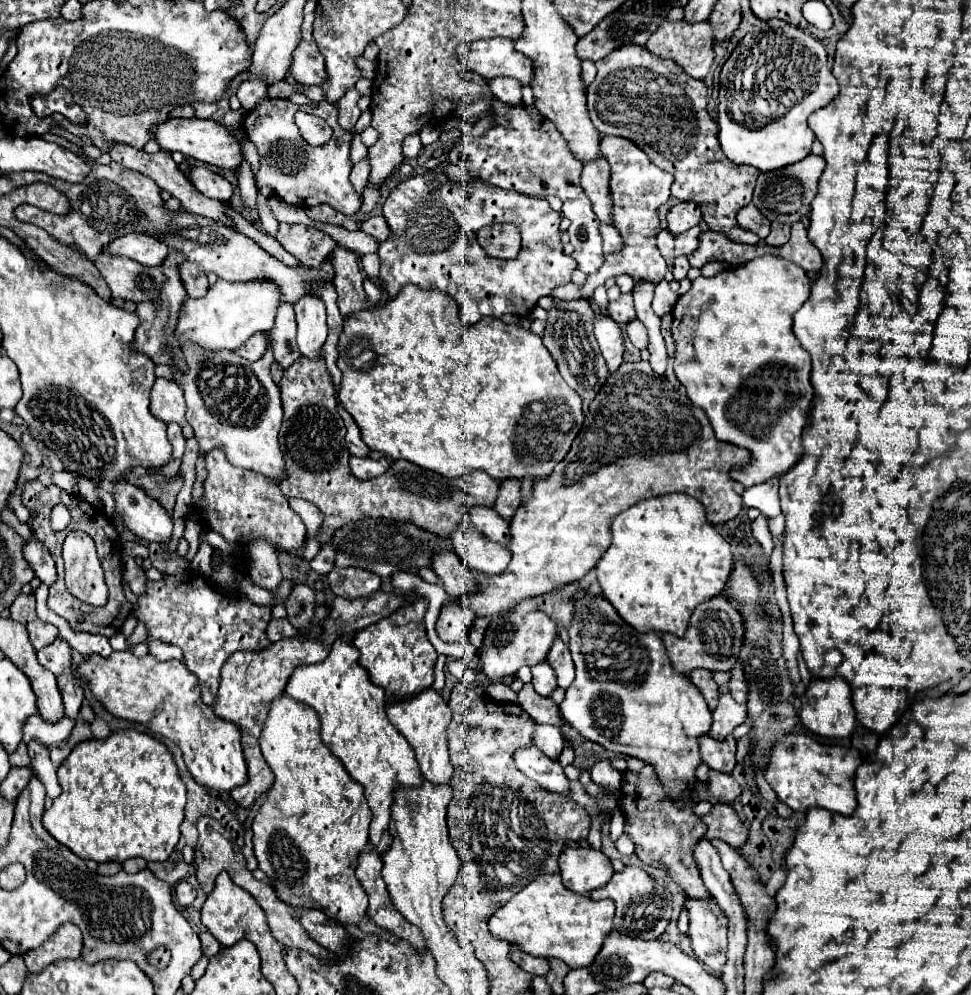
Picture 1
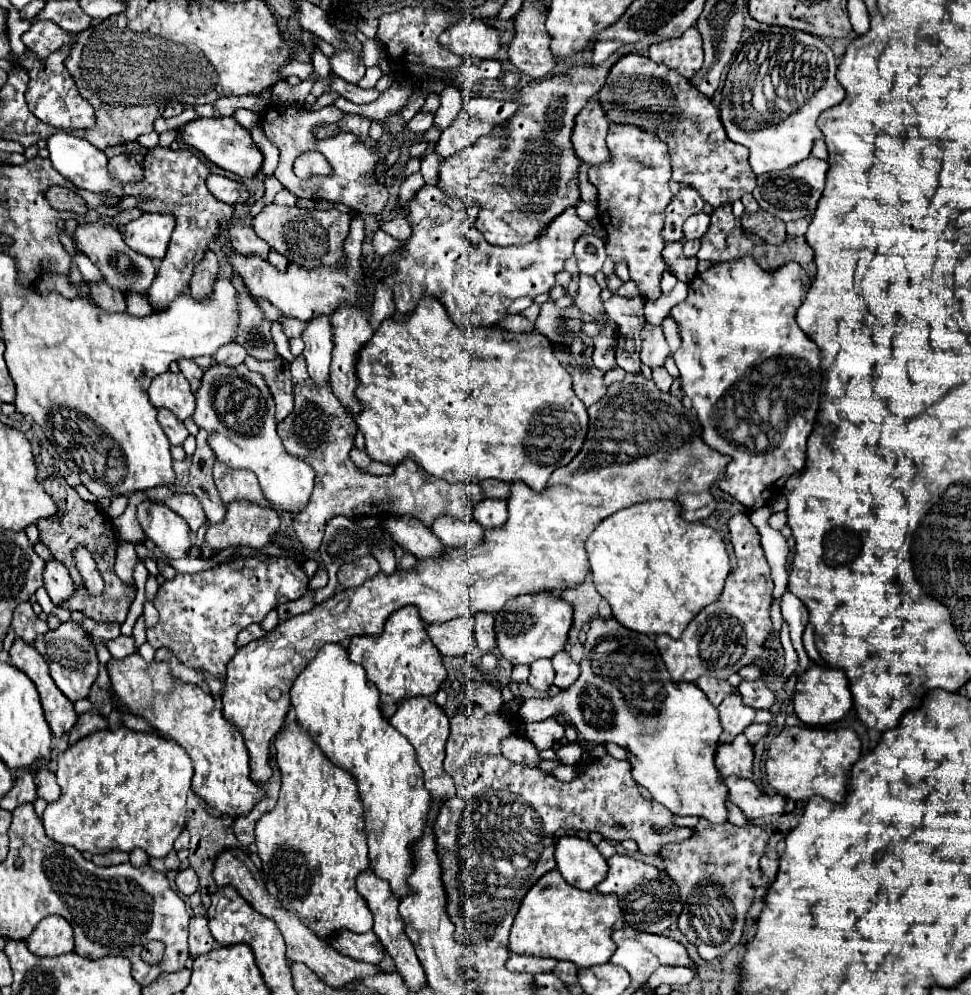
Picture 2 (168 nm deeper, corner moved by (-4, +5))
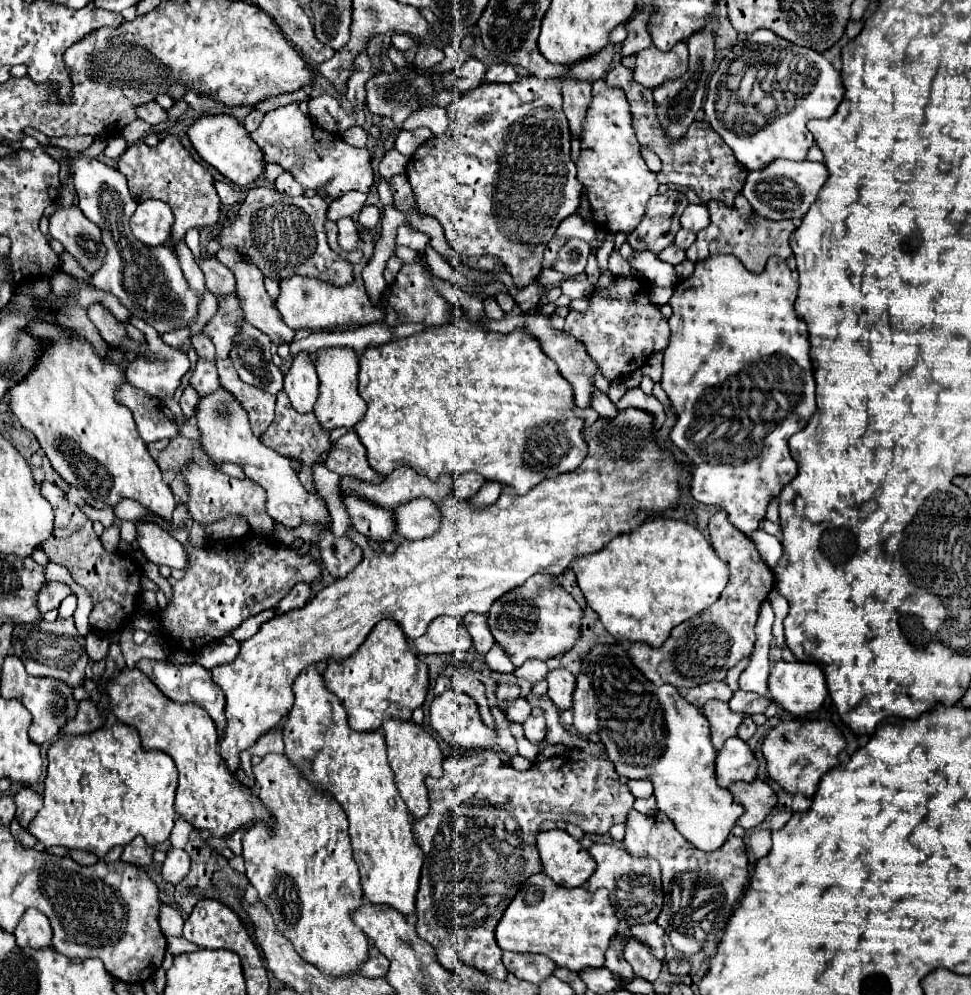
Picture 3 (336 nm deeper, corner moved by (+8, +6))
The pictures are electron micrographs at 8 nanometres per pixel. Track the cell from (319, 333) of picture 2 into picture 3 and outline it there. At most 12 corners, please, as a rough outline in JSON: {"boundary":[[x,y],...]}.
{"boundary":[[307,353],[285,375],[291,407],[311,413],[319,379]]}

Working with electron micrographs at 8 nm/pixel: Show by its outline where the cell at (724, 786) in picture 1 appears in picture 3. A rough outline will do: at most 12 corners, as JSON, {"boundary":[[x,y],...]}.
{"boundary":[[735,783],[729,787],[745,807],[743,829],[765,821],[777,805],[769,783]]}

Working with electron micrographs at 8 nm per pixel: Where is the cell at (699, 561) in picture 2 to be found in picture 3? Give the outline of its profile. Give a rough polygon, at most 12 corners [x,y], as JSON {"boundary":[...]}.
{"boundary":[[663,517],[571,569],[617,641],[659,647],[727,565]]}

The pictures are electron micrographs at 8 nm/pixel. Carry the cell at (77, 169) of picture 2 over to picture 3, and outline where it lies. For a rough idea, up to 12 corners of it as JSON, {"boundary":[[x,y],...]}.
{"boundary":[[69,157],[79,209],[101,229],[91,283],[159,335],[197,319],[177,253],[133,237],[125,177]]}

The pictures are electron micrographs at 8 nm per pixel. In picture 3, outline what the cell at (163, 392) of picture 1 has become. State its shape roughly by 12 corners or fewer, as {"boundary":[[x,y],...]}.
{"boundary":[[147,337],[153,361],[137,357],[125,373],[133,387],[163,399],[189,371],[187,353]]}

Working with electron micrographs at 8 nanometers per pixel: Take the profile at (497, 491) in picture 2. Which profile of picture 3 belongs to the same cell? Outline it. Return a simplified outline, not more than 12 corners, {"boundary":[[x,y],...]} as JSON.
{"boundary":[[477,473],[455,475],[455,493],[471,499],[485,479]]}

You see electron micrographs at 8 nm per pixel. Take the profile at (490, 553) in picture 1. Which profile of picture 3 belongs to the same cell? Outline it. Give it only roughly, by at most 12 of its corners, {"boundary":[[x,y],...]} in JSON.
{"boundary":[[429,499],[395,511],[395,535],[425,539],[439,529],[441,515]]}

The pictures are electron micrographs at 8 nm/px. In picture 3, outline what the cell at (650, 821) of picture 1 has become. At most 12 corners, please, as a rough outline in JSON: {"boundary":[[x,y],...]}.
{"boundary":[[565,749],[517,771],[443,761],[417,933],[505,979],[495,925],[541,871],[547,819],[607,833],[635,797]]}

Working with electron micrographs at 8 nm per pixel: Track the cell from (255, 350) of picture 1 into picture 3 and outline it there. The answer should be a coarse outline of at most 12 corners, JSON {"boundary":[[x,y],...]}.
{"boundary":[[199,359],[189,385],[199,399],[219,389],[215,363]]}

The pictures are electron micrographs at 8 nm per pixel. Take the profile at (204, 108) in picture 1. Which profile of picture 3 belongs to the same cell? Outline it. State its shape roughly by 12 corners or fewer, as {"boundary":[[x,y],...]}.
{"boundary":[[135,119],[125,125],[121,137],[131,145],[153,131],[149,123]]}

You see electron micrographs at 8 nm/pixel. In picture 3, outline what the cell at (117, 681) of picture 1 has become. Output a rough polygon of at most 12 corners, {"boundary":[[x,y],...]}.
{"boundary":[[139,669],[111,711],[179,771],[175,811],[211,837],[273,815],[227,769],[209,713]]}

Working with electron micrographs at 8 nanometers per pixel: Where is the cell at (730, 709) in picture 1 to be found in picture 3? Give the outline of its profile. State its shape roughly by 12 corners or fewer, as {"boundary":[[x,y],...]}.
{"boundary":[[707,701],[703,715],[717,751],[743,721],[721,701]]}

